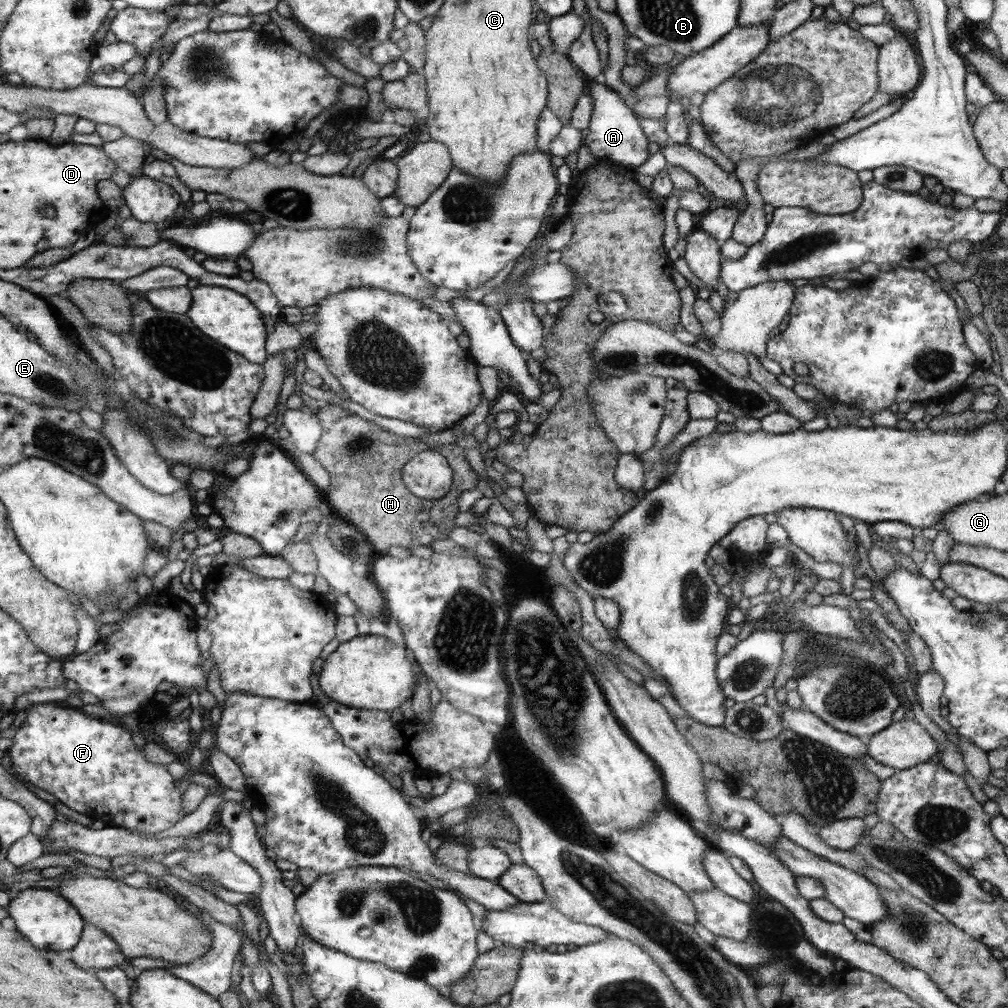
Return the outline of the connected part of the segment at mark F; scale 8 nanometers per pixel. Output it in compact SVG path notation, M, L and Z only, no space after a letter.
M37 703L34 706L27 707L26 717L24 723L17 730L16 736L13 738L14 744L9 748L9 753L11 760L13 761L14 769L17 773L24 778L24 780L30 782L46 792L50 792L58 798L58 802L66 804L75 810L76 812L87 815L92 820L101 820L106 826L110 827L122 827L128 830L138 830L139 832L145 833L156 833L162 832L163 830L168 830L168 828L175 826L176 823L180 822L178 818L178 788L174 786L174 778L170 776L168 772L168 766L146 762L144 760L144 754L142 750L138 750L132 742L132 736L130 736L130 731L124 729L122 726L114 726L114 722L109 722L97 719L96 717L88 716L87 713L83 713L78 708L73 708L72 706L67 706L65 703L56 704L51 703Z

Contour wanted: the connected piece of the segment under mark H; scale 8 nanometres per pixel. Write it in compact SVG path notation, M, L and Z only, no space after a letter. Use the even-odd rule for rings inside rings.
M322 404L320 409L318 410L318 419L321 421L323 425L323 434L312 453L312 456L316 459L316 461L320 462L322 467L330 473L331 479L331 490L330 494L332 498L327 503L327 509L331 514L340 516L340 518L344 518L345 522L348 522L350 525L356 526L356 529L366 537L366 540L376 548L376 550L388 550L391 546L399 546L402 548L409 549L410 547L418 547L418 546L430 546L434 541L444 540L447 538L449 532L451 532L452 528L456 528L455 521L453 520L456 517L456 512L458 512L458 506L456 506L456 502L458 502L458 494L460 492L464 492L464 490L472 490L474 486L476 486L476 476L474 476L474 472L472 472L472 468L470 468L470 464L466 462L466 458L464 458L464 452L462 452L462 447L456 446L456 443L444 444L444 445L436 445L434 448L430 448L430 445L424 443L418 438L406 437L403 435L398 435L396 433L392 433L388 431L388 429L384 429L373 421L368 421L366 419L361 418L360 416L350 413L350 410L343 408L341 405L330 405L330 404ZM434 450L436 452L440 452L441 456L447 458L453 472L454 472L454 486L451 488L451 491L448 492L447 496L444 496L444 499L441 500L430 500L426 501L423 497L415 496L414 493L411 492L410 489L404 485L403 482L403 468L410 462L412 459L415 459L416 455L419 455L419 452Z

